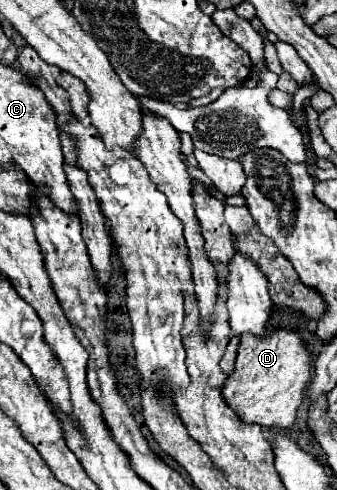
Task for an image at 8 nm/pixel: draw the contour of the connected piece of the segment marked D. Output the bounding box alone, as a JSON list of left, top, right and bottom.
[224,328,312,428]

